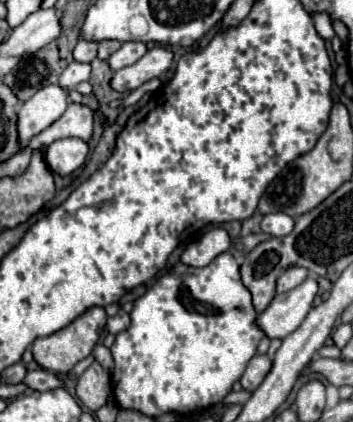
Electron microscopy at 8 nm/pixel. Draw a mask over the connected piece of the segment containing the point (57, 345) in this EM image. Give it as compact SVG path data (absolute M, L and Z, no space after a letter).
M90 308L90 310L86 310L80 318L76 318L66 328L58 330L58 332L54 332L50 336L34 340L34 344L32 344L34 362L42 370L48 370L52 374L68 374L74 368L74 364L78 364L80 360L84 360L86 356L90 356L92 348L96 346L96 342L100 340L102 332L104 332L104 326L106 326L104 308Z

